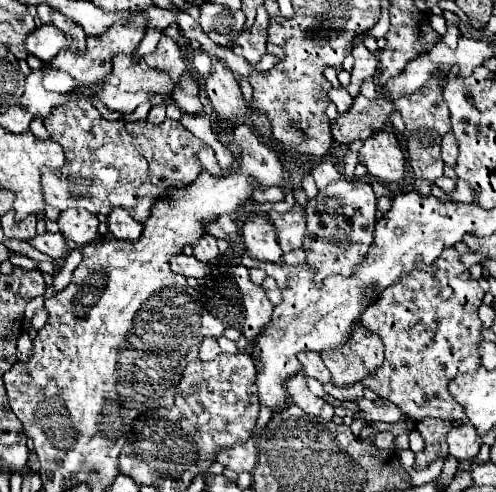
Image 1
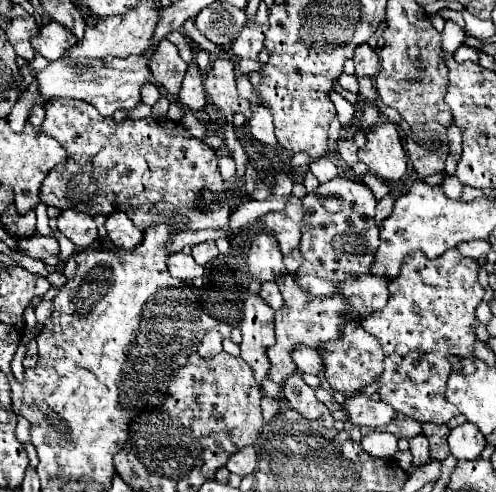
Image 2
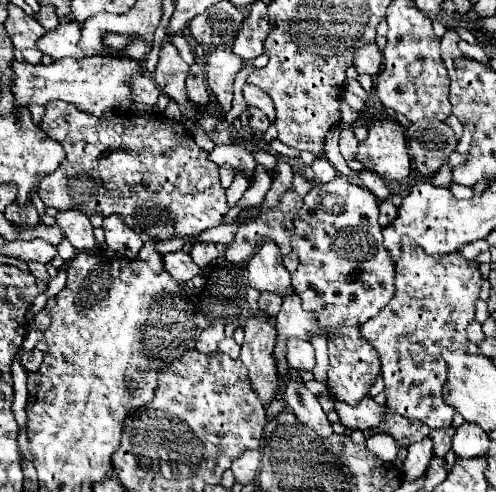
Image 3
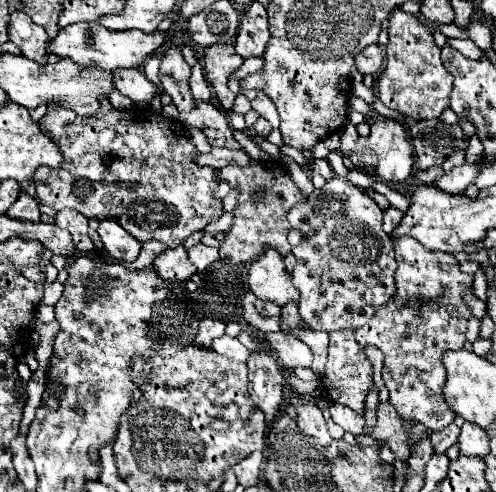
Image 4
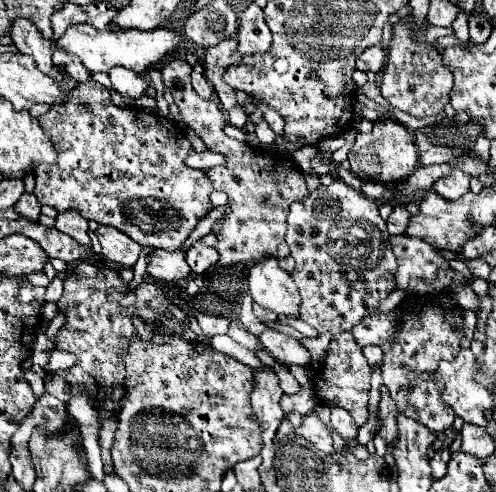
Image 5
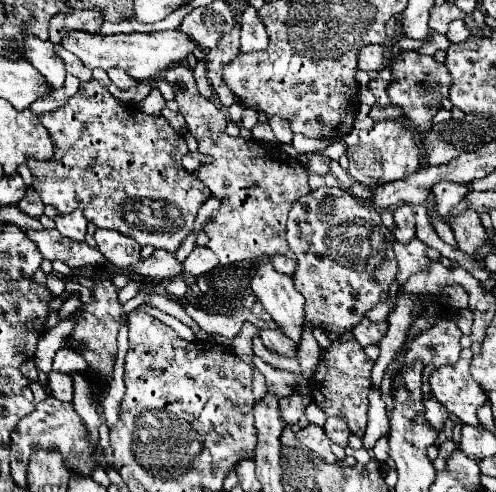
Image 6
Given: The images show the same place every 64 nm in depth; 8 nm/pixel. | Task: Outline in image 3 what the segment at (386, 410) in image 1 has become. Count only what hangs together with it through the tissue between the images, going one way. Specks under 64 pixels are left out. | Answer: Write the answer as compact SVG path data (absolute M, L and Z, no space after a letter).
M364 398L362 402L358 402L356 406L344 404L344 402L336 402L334 404L334 412L338 414L338 420L344 428L348 430L368 430L378 426L384 420L384 406L376 404L374 398Z

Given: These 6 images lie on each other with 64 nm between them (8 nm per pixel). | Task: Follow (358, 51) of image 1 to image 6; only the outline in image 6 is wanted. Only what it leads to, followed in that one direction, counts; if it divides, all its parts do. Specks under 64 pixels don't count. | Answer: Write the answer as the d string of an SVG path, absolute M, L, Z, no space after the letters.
M368 44L358 52L358 70L376 72L384 68L384 46Z

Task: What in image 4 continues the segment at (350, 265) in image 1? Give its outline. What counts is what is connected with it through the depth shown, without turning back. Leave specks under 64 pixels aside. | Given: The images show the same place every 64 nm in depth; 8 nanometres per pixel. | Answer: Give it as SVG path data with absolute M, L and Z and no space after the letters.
M332 178L328 180L322 188L316 188L310 196L306 196L300 204L294 204L288 212L288 222L290 222L290 232L288 232L288 242L292 246L292 254L296 256L296 266L294 266L294 272L292 272L292 282L294 286L298 288L300 292L300 304L298 304L298 310L300 310L300 316L302 320L312 328L312 330L322 330L322 332L334 332L334 330L344 330L344 328L350 328L350 330L356 330L360 326L364 326L376 312L376 308L380 308L382 304L386 304L392 294L396 292L396 286L394 286L394 272L396 272L396 260L394 260L394 248L392 248L392 240L390 236L382 230L382 210L378 208L378 204L362 190L358 190L356 186L348 184L344 178Z

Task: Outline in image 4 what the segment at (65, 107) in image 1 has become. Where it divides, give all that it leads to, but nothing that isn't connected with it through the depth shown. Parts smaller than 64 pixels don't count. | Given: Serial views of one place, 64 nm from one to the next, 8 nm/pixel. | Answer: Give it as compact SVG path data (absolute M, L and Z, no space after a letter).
M102 98L102 105L100 112L96 116L78 116L76 112L60 106L60 104L48 104L48 112L40 118L40 128L44 134L48 134L48 138L60 148L62 152L62 164L60 168L48 172L48 178L46 178L46 168L38 168L38 172L34 174L34 182L36 182L36 198L40 204L46 204L46 206L52 206L54 210L62 210L62 208L74 208L78 210L80 214L88 216L88 218L98 218L98 220L116 220L122 224L122 228L132 234L136 240L142 240L142 242L148 242L148 240L158 240L162 242L166 248L178 248L190 234L198 232L198 230L204 230L206 224L210 224L212 220L216 220L220 214L222 214L222 202L214 198L214 190L218 188L218 182L214 178L214 168L210 166L196 166L194 164L194 158L198 154L196 146L192 144L192 140L188 138L188 130L176 122L176 120L170 120L162 114L154 114L154 112L144 112L144 114L138 114L138 110L116 110L113 108L107 98Z

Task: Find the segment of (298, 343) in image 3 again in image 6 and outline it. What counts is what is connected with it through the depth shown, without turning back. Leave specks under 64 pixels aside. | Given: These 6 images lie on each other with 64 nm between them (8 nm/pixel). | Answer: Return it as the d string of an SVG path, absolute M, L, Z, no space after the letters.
M264 328L264 330L260 330L258 334L260 334L260 338L262 338L262 342L264 342L264 346L266 346L268 350L272 350L272 352L276 352L276 354L280 354L280 356L296 358L296 354L298 354L296 344L294 344L290 338L286 338L282 332Z

